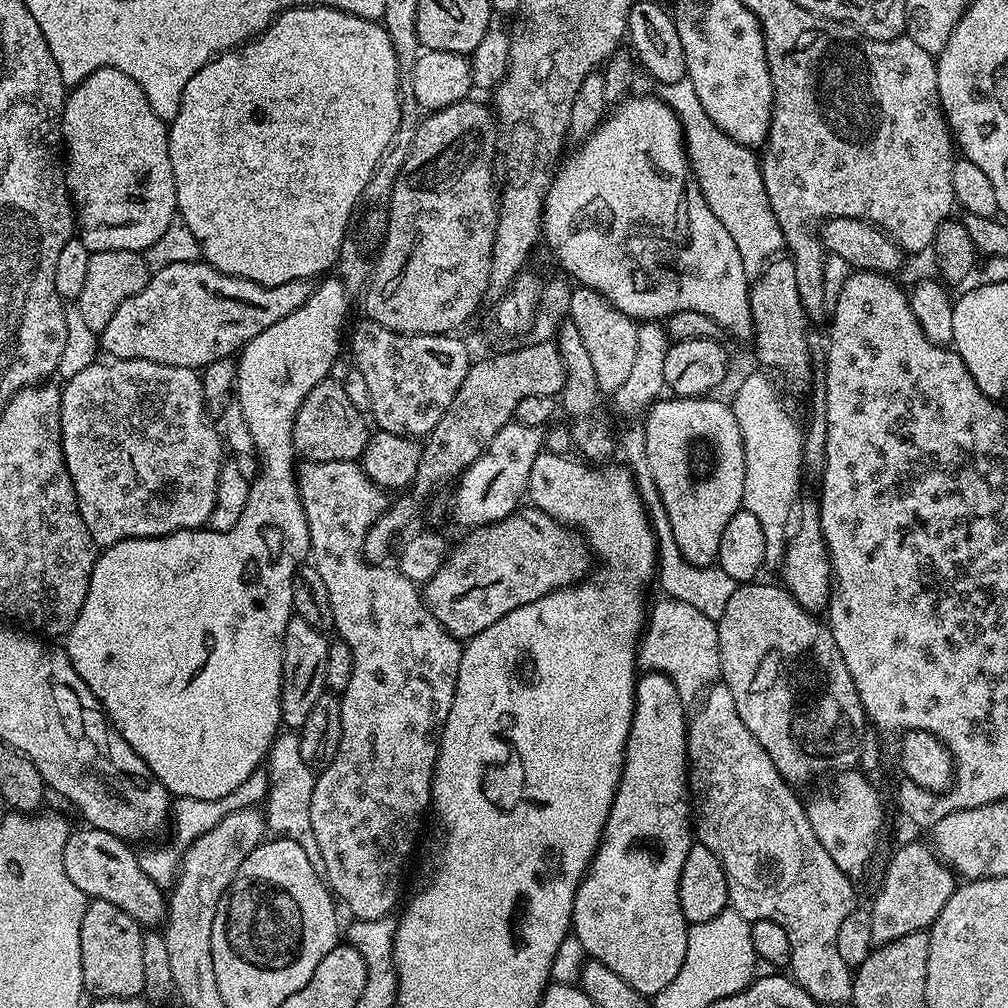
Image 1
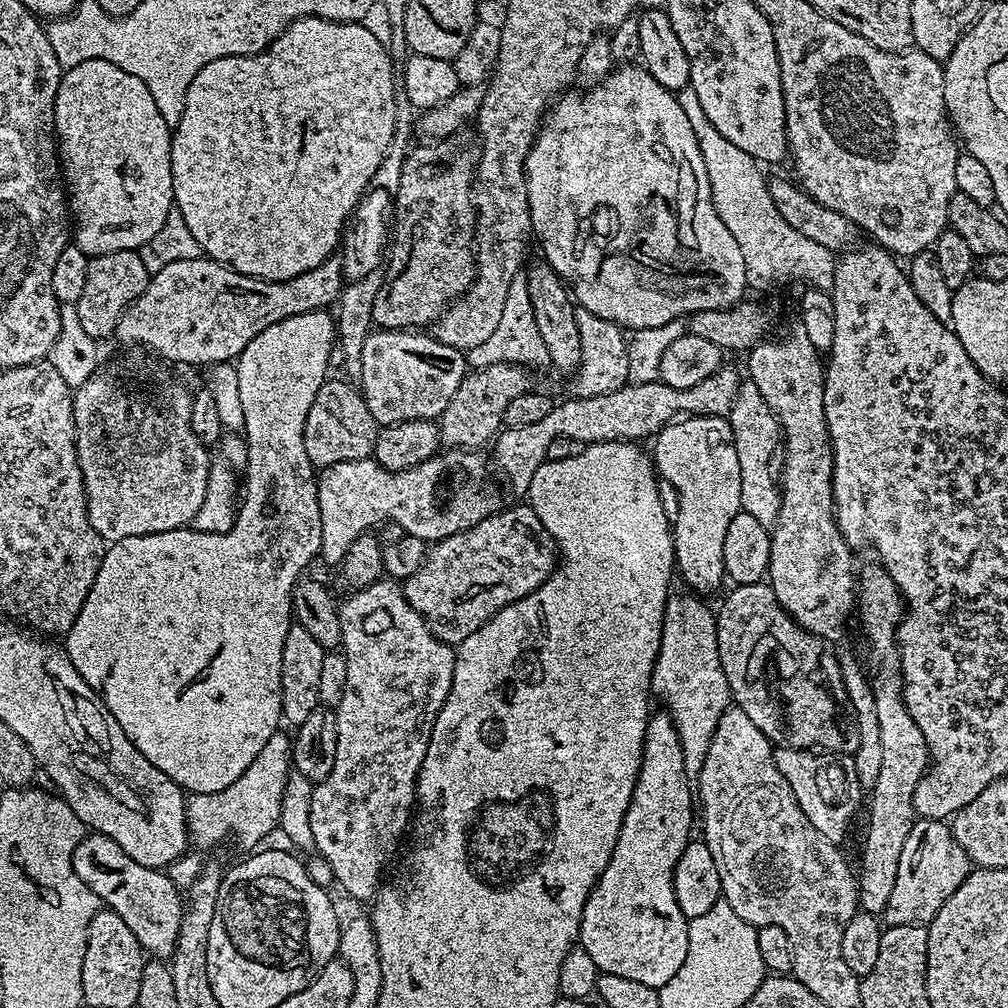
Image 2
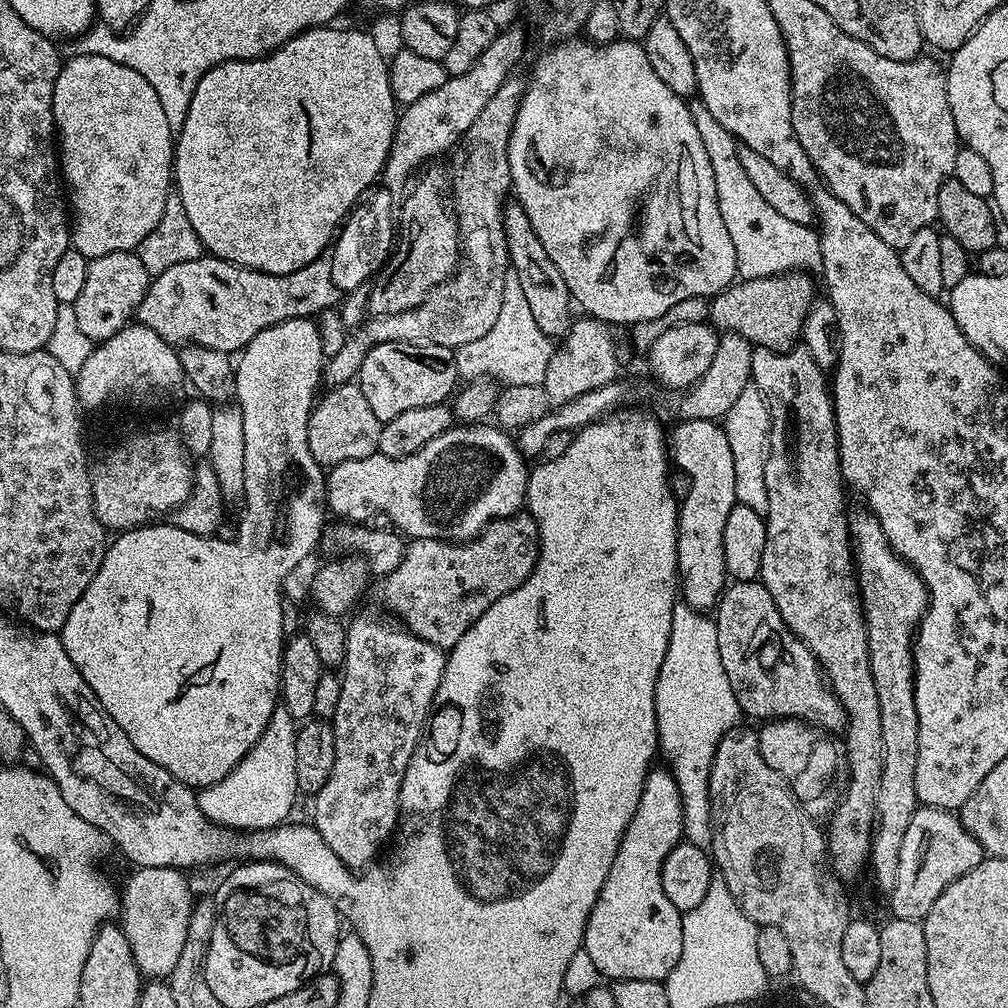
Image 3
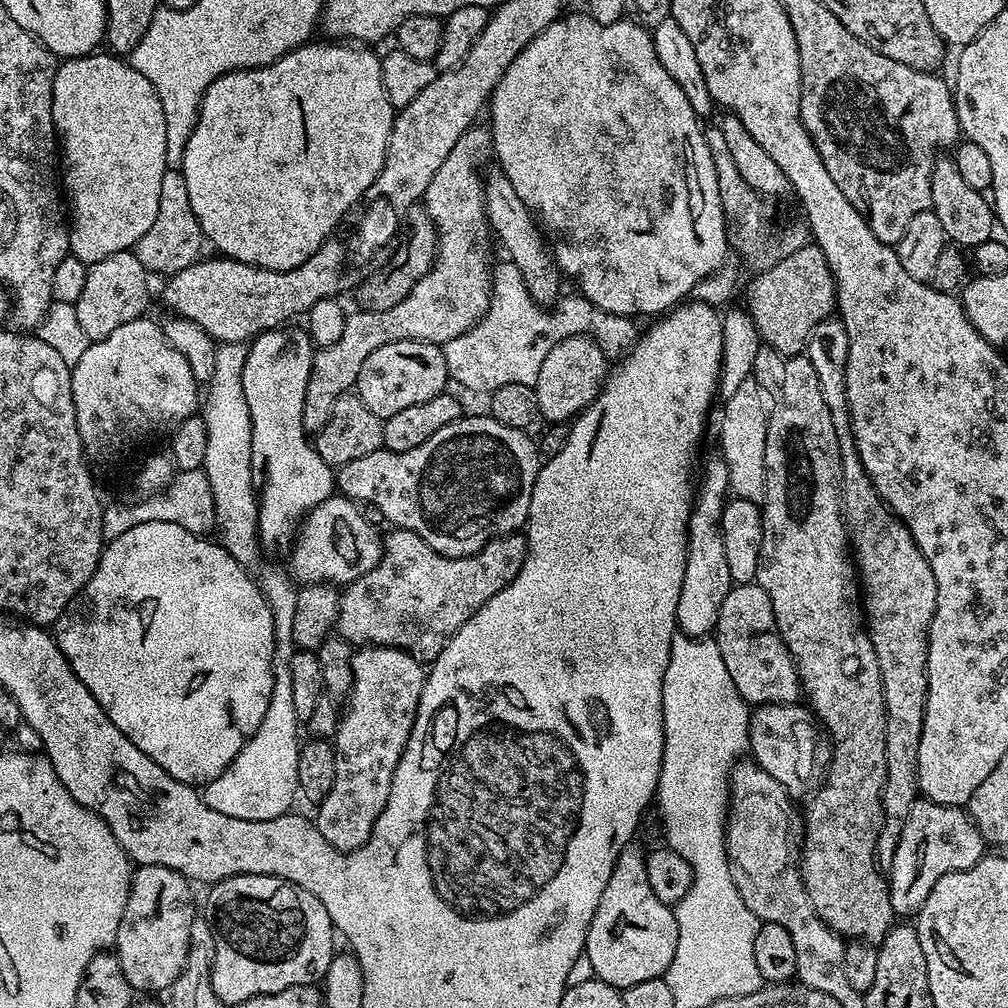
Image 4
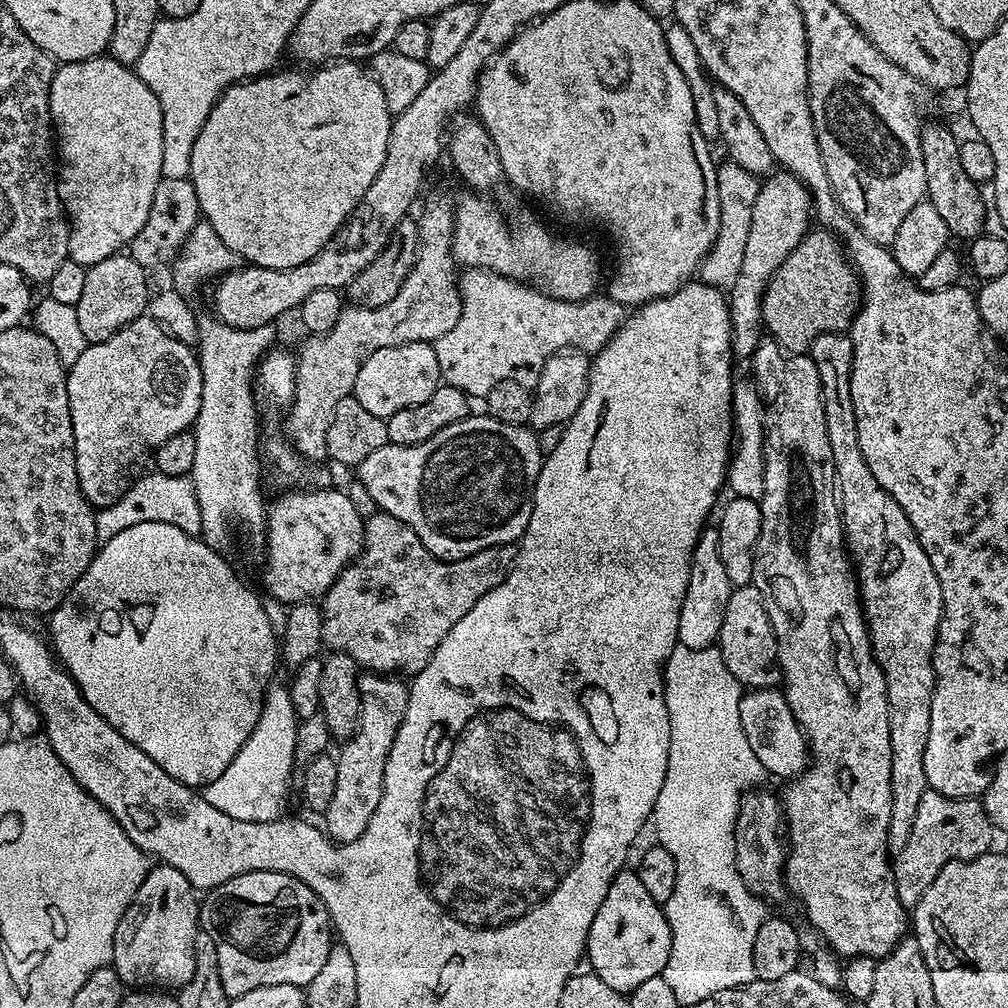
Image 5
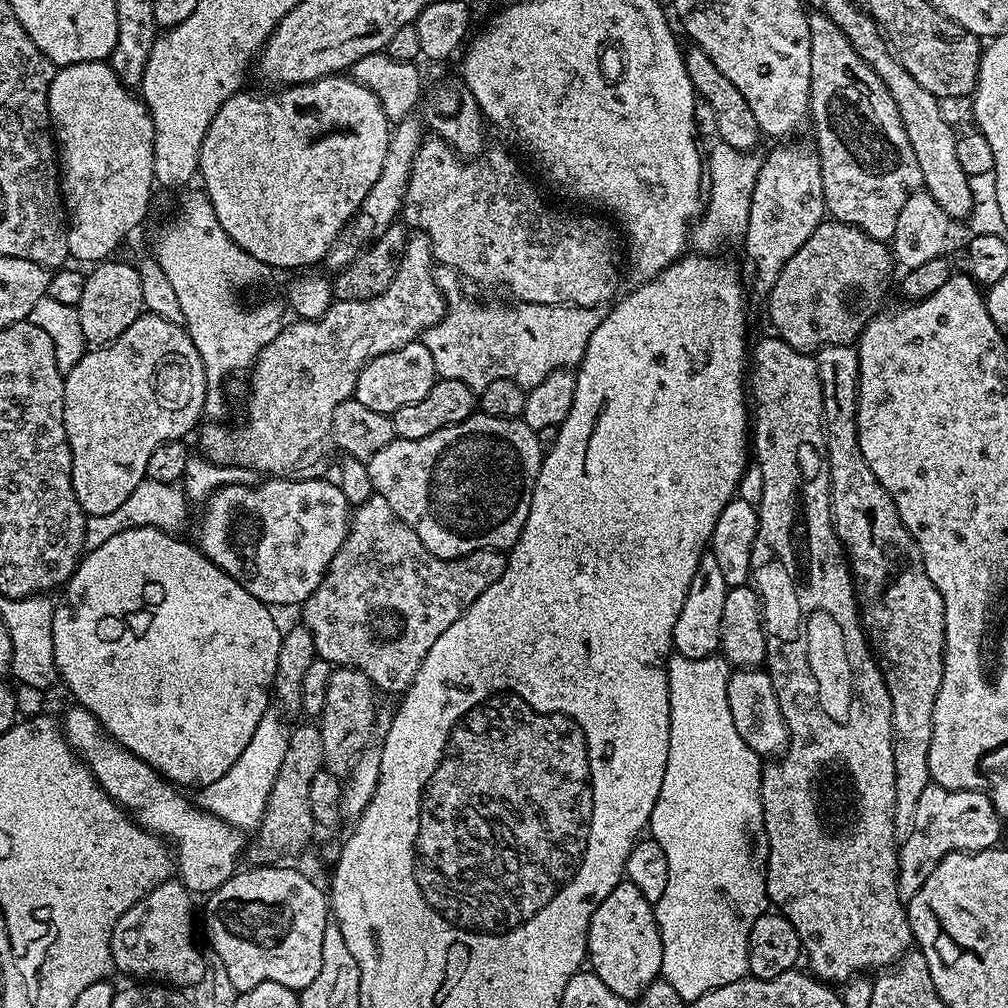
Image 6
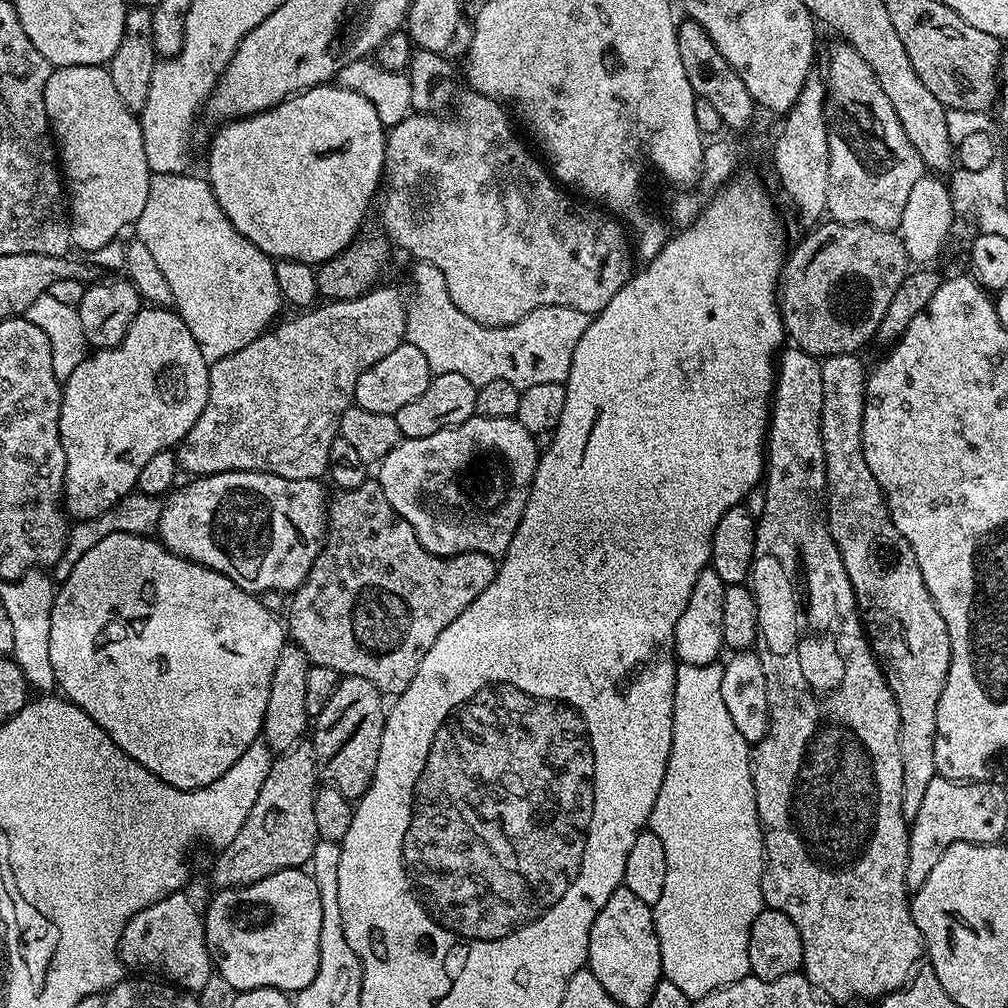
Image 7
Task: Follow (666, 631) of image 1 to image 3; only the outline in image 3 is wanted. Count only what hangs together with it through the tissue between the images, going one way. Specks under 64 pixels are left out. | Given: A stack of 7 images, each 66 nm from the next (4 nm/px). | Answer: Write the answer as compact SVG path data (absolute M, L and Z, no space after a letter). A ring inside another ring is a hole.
M678 602L672 611L670 642L666 646L666 658L662 658L662 670L658 670L654 706L658 748L662 756L668 759L667 767L678 786L680 805L684 811L684 836L689 844L707 845L714 836L712 799L708 793L714 754L722 738L737 727L736 719L741 719L742 713L738 706L738 698L734 698L734 690L730 690L730 678L726 678L722 654L718 654L718 630L715 619L683 602Z

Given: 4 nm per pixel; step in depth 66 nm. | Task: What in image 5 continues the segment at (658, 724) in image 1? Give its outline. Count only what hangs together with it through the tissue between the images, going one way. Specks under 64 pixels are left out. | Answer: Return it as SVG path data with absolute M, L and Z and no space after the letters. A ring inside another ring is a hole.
M621 870L610 882L598 914L590 926L586 959L592 964L592 972L610 990L625 994L634 991L642 982L661 975L670 958L670 926L664 917L664 909L650 898L642 878L634 870Z

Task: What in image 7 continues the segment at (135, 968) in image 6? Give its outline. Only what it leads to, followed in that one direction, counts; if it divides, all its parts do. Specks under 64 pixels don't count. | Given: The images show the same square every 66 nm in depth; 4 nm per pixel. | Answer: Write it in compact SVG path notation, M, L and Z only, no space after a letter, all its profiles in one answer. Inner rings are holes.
M184 890L170 892L124 923L120 960L125 969L141 968L144 971L141 973L155 974L186 992L199 994L214 975L214 965L208 952L201 909L196 909L195 902L186 893Z

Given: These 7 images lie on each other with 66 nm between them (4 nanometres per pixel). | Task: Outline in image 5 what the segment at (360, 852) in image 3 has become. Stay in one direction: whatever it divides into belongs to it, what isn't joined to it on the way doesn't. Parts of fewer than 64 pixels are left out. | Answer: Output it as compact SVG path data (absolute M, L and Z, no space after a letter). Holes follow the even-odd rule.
M392 674L360 676L360 713L356 730L341 743L344 745L336 756L338 786L334 786L334 798L330 798L330 806L322 814L323 831L337 845L357 840L366 826L370 826L374 810L378 810L386 774L386 758L390 754L390 746L394 746L398 726L402 726L402 718L406 714L408 690L409 685Z

